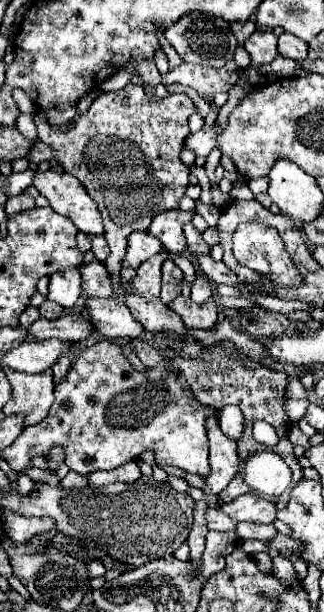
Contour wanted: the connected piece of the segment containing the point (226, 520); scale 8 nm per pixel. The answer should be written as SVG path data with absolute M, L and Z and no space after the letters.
M213 507L209 509L207 513L207 523L209 523L209 529L217 529L217 531L233 531L237 527L237 521L231 519L229 515L225 515L221 511L221 507Z

